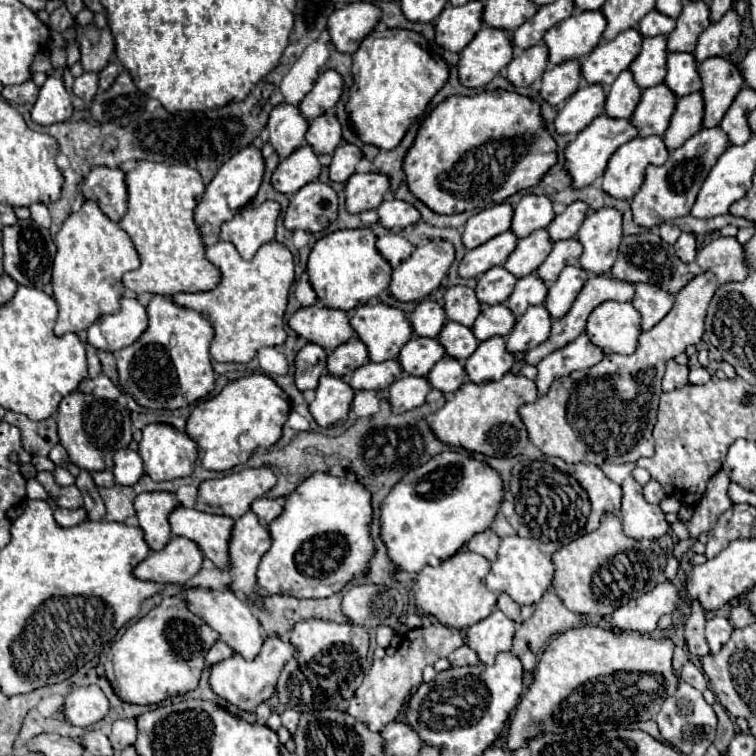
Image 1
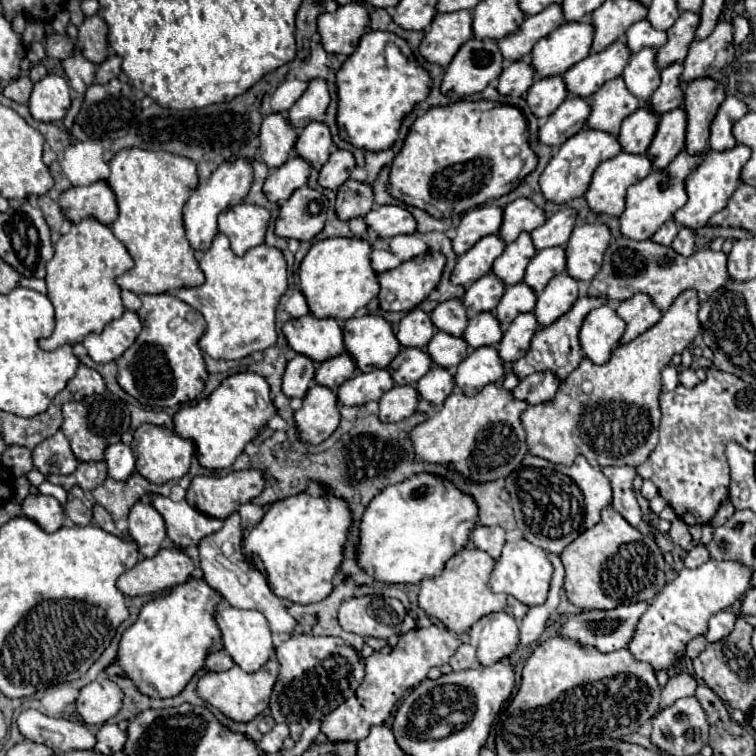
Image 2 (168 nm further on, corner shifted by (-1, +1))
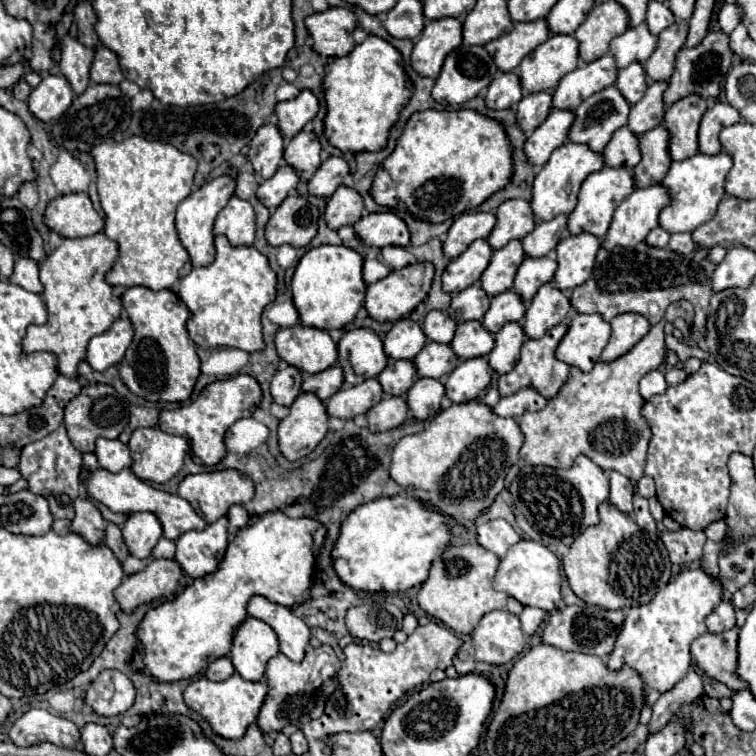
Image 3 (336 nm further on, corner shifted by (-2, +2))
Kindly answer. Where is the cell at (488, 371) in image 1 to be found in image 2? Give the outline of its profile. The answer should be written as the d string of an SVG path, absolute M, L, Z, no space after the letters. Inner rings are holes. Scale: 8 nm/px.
M483 346L473 350L459 366L453 376L455 384L463 394L471 396L483 390L483 386L499 382L503 378L503 360L493 346Z

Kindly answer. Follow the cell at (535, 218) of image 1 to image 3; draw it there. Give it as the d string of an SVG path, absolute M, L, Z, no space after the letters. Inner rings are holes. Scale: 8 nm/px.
M524 199L504 201L496 211L496 219L498 223L488 237L492 249L502 249L512 239L524 239L536 227L532 207Z

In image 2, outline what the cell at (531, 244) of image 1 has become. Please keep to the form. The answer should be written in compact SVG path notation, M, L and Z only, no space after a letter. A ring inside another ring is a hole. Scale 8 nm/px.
M519 234L519 238L505 246L505 252L493 262L491 272L505 284L513 286L523 280L529 260L535 256L535 246L529 234Z

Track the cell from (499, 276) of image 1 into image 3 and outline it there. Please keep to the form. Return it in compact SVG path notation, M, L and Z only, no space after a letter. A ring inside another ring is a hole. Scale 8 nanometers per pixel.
M476 283L452 297L448 315L458 321L482 319L486 315L486 311L490 309L490 301L492 301L492 297Z

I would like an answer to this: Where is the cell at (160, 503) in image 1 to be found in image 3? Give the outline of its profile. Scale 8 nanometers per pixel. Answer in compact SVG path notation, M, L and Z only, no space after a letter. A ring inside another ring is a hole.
M140 511L128 517L122 533L128 551L138 559L148 559L158 539L162 537L162 525L154 513Z

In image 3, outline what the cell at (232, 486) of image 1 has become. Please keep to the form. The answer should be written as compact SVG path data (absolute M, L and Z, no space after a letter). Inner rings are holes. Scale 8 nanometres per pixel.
M236 469L186 475L178 487L178 495L184 497L196 509L196 513L200 513L206 519L206 523L214 523L226 515L230 505L234 505L234 503L244 505L254 497L254 481Z

